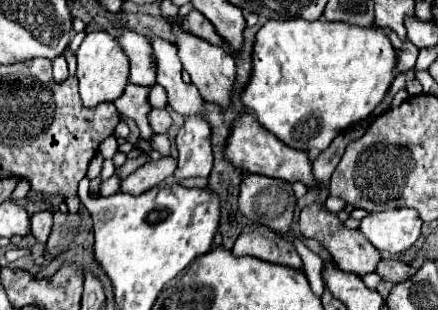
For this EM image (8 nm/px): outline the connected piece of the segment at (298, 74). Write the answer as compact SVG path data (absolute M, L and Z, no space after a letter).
M305 19L267 21L255 39L253 73L241 101L257 115L259 123L285 145L301 151L323 151L343 129L367 119L375 111L395 79L395 65L397 51L393 49L387 33L375 23L371 27L359 27L351 23Z

